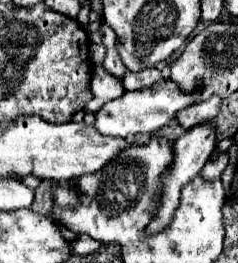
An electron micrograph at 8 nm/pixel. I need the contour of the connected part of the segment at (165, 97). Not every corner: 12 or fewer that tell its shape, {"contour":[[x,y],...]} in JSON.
{"contour":[[163,80],[103,104],[95,128],[131,140],[195,104]]}

